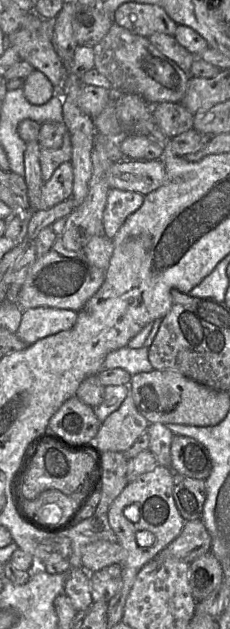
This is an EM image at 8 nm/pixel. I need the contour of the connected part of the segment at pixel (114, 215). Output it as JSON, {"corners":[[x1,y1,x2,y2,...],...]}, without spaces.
{"corners":[[110,188,103,213,104,235,112,239,125,220,142,206,144,198,138,192]]}

